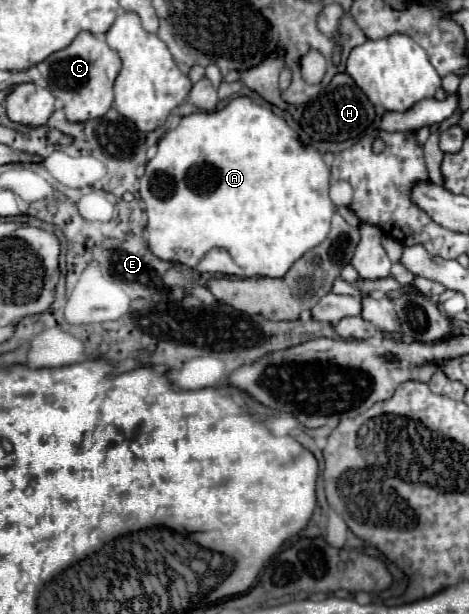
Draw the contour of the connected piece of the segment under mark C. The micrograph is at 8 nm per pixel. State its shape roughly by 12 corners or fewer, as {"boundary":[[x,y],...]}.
{"boundary":[[81,31],[37,63],[67,119],[111,109],[121,59]]}

